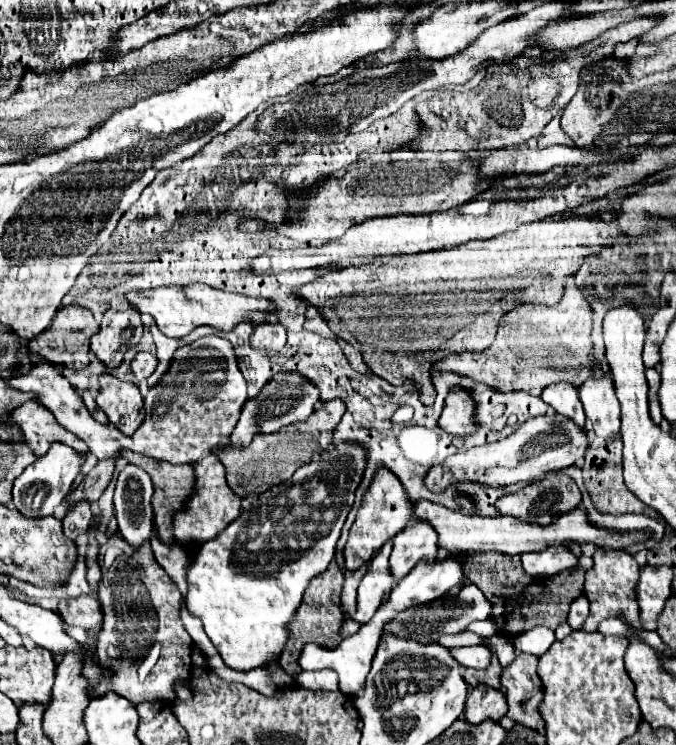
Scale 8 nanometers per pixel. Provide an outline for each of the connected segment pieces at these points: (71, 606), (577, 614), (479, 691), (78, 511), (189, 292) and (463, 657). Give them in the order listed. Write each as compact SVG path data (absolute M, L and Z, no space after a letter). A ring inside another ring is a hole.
M91 595L59 601L59 615L67 625L77 625L83 629L101 629L103 625L101 605Z
M581 595L573 605L571 605L571 611L569 611L569 617L567 617L567 623L575 625L575 631L579 629L579 625L583 625L583 621L587 619L589 615L590 601Z
M477 685L467 697L465 719L473 725L485 719L499 721L507 713L507 697L501 689L489 685Z
M87 499L77 501L71 505L71 509L67 511L67 515L63 517L63 533L69 539L77 539L77 535L85 533L91 527L93 521L93 511L91 511L91 503Z
M189 283L189 285L171 285L171 287L155 287L155 289L143 289L143 291L129 291L129 297L125 297L131 307L135 307L139 313L149 313L163 335L167 337L185 337L199 325L211 325L217 329L233 329L241 321L251 321L251 311L271 311L273 307L265 299L253 299L237 293L227 293L221 289L213 289L205 283Z
M473 645L473 647L455 647L451 649L455 653L455 657L459 659L459 663L463 663L465 667L473 667L473 669L487 669L491 661L490 650L483 645Z

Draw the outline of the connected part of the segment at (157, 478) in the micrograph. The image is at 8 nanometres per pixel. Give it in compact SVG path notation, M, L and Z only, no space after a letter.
M123 449L123 459L129 463L139 465L145 469L153 481L153 513L155 513L155 525L157 535L161 541L171 545L171 509L179 509L183 501L191 495L193 485L193 467L191 465L171 465L167 461L159 461L153 457L145 457L141 453L133 453L129 449Z

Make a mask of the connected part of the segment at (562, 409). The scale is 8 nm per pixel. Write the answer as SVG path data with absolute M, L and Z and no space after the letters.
M557 381L547 387L543 387L541 399L549 403L559 415L571 417L579 425L585 425L585 411L577 395L577 387L567 383L567 381Z

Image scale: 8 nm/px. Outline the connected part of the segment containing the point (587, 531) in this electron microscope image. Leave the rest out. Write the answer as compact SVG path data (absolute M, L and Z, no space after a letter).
M417 501L415 503L415 517L429 521L435 531L439 533L439 547L455 553L475 553L475 551L499 551L507 555L521 555L527 551L543 551L547 547L571 547L573 543L585 545L591 543L595 547L609 547L609 549L623 549L633 543L647 543L651 541L653 533L641 533L641 531L627 531L619 533L607 527L597 527L587 519L587 511L583 507L571 509L563 515L559 515L549 525L537 525L527 523L511 515L499 515L499 517L481 517L481 515L465 515L461 511L451 511L443 505L431 503L431 501Z

